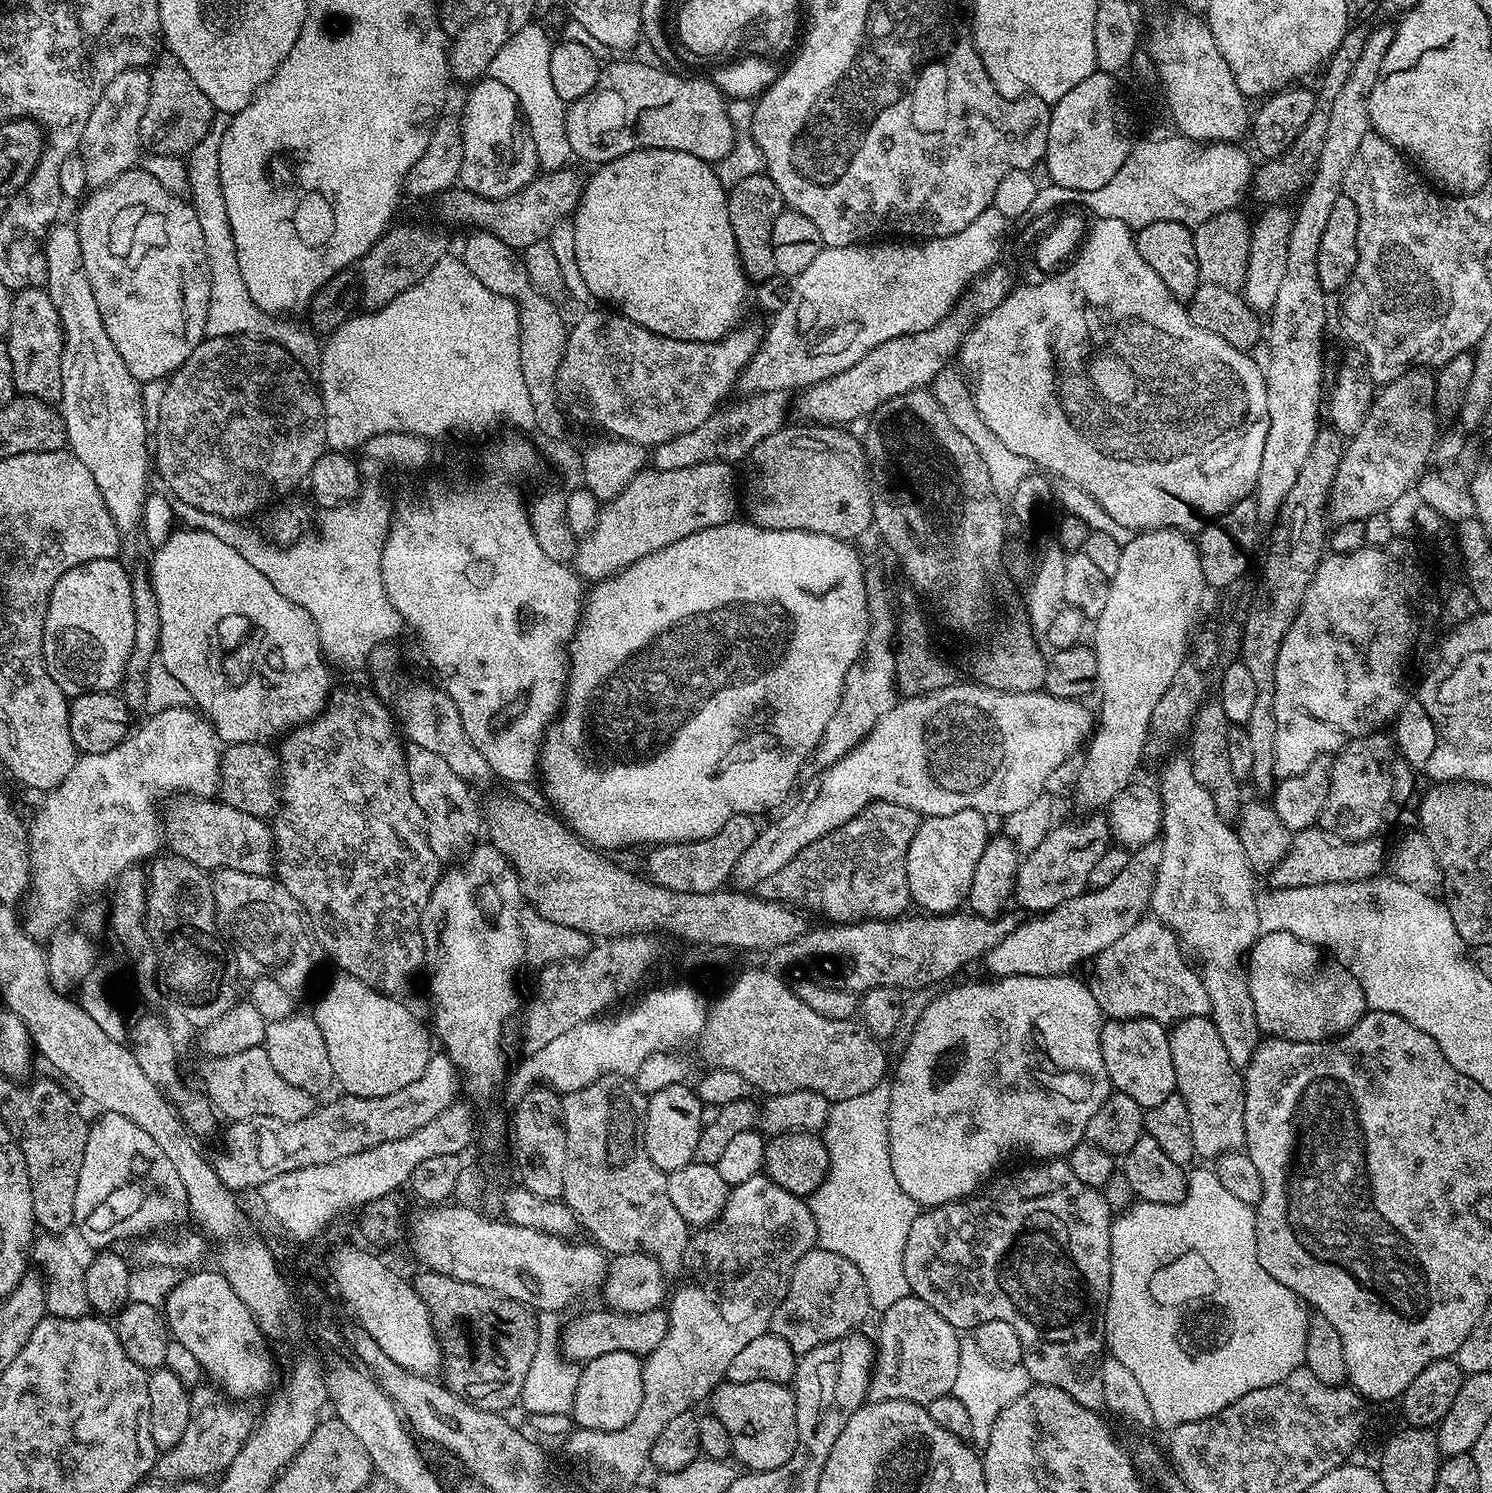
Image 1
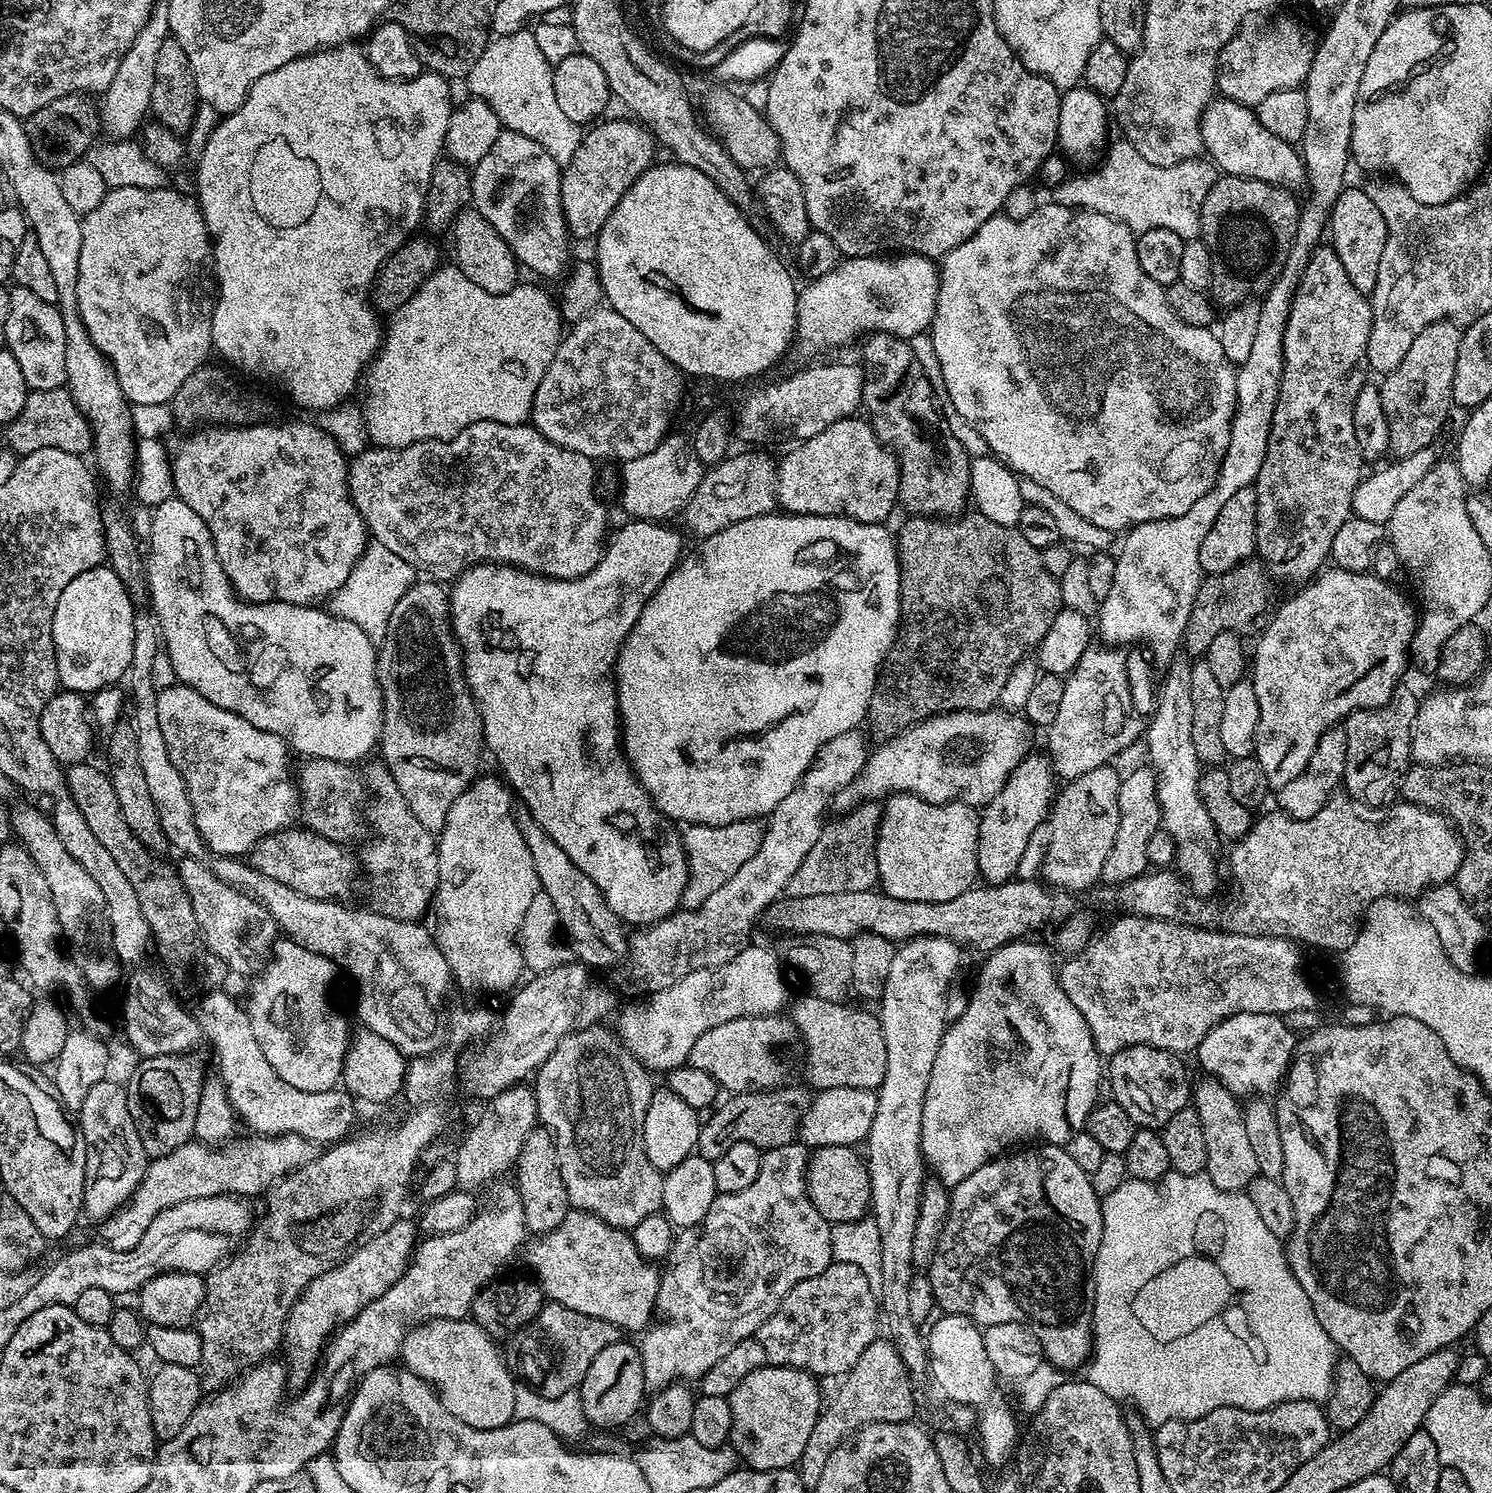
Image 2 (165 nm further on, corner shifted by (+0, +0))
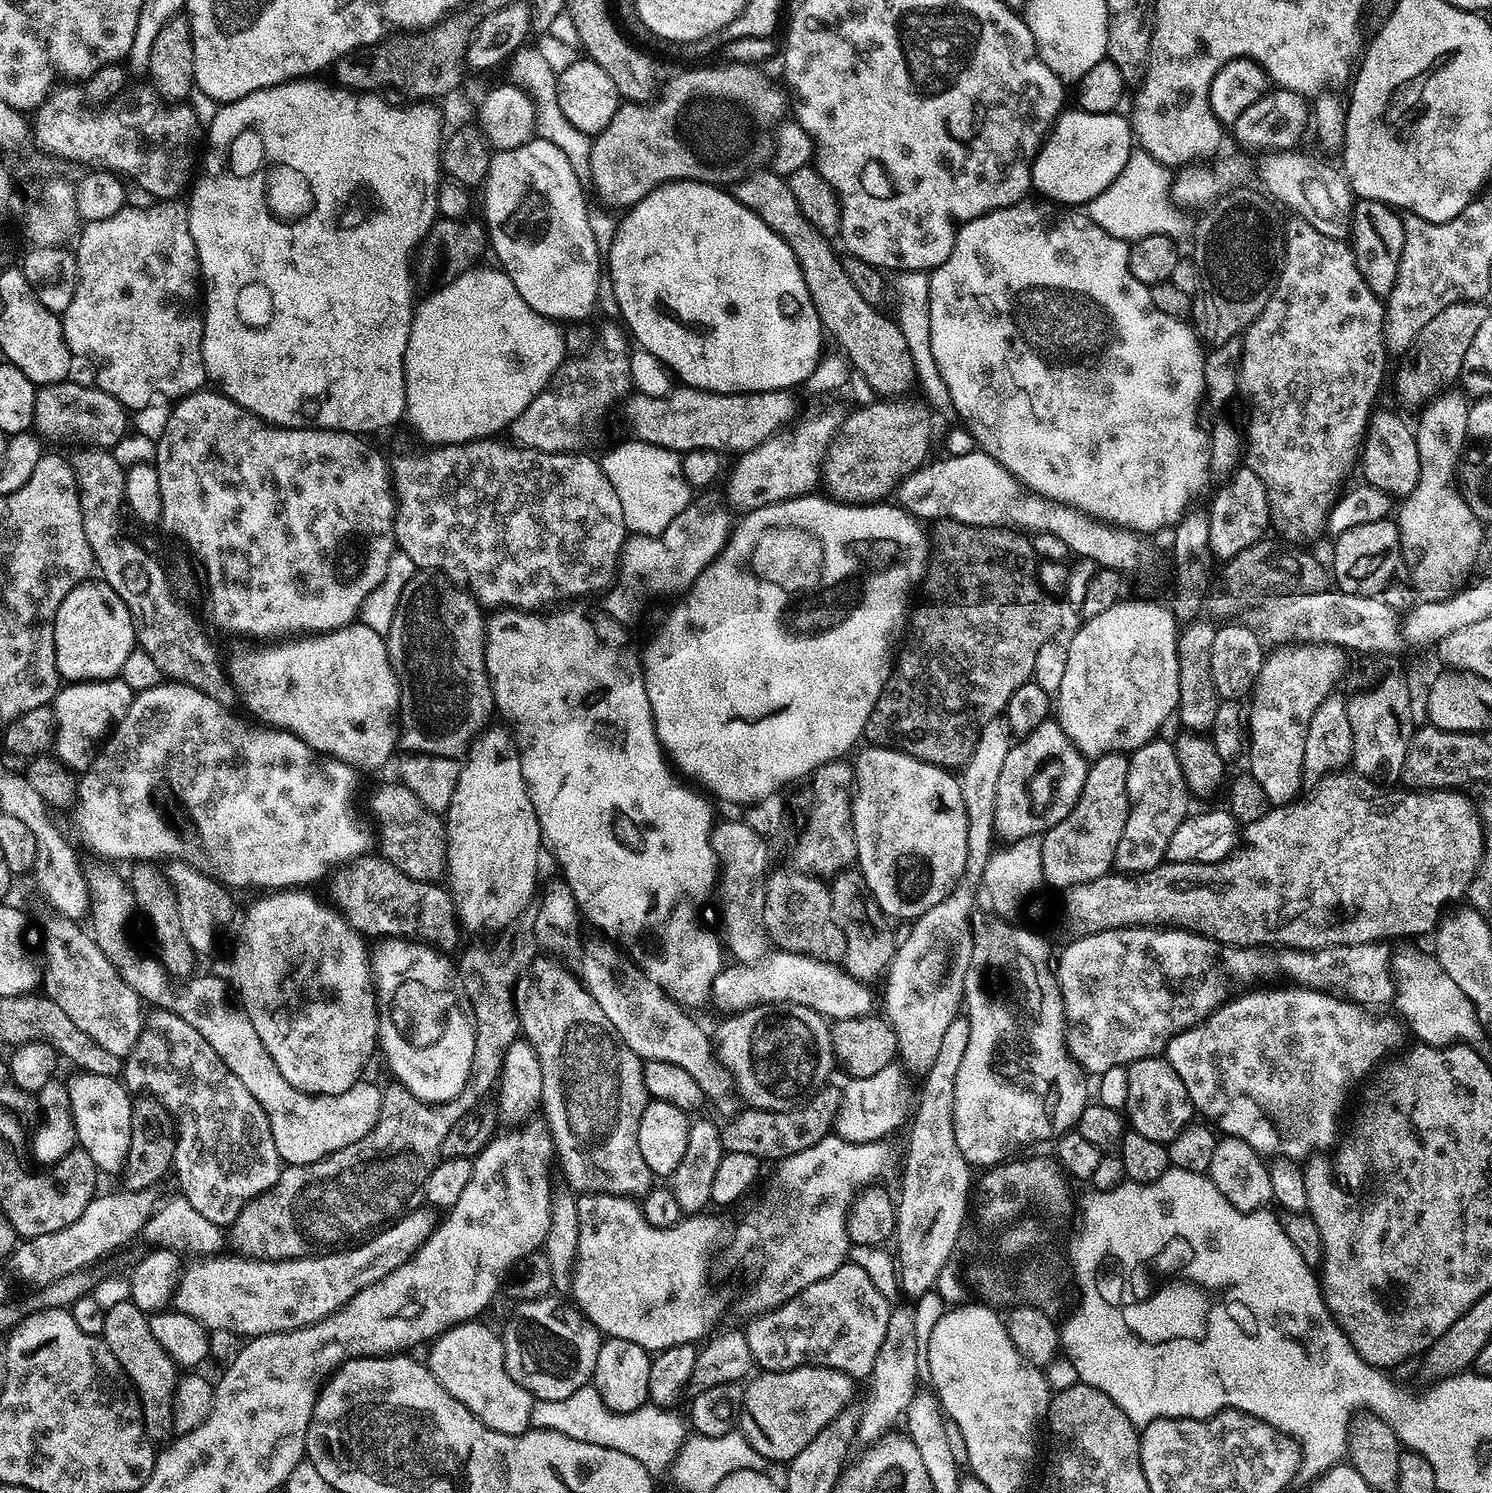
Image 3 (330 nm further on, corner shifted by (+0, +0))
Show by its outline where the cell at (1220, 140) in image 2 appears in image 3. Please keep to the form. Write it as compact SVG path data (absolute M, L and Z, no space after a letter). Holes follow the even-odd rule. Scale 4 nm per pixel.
M1280 150L1273 153L1260 170L1260 180L1264 183L1263 191L1281 200L1297 216L1302 217L1318 234L1326 234L1326 238L1347 241L1352 235L1352 209L1354 207L1354 193L1348 185L1348 177L1344 175L1339 167L1327 164L1324 160L1315 160L1312 156L1306 156L1297 150Z

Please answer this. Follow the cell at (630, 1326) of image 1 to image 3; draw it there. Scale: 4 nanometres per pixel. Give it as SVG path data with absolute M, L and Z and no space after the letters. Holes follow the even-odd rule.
M549 1294L536 1300L521 1300L515 1306L517 1308L509 1314L502 1331L506 1370L510 1378L514 1378L514 1382L518 1382L518 1386L526 1389L536 1400L570 1398L574 1390L589 1387L598 1362L602 1333L587 1320L576 1304L567 1304L559 1295Z

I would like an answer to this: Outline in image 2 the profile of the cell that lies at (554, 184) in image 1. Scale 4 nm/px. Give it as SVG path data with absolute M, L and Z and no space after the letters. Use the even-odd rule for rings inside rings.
M605 119L589 127L581 135L574 158L563 165L560 174L562 210L569 233L575 239L577 236L580 240L591 241L599 236L602 226L606 226L606 218L610 218L614 206L618 206L622 194L626 194L626 190L630 190L630 186L657 159L658 144L651 131L635 119L627 119Z

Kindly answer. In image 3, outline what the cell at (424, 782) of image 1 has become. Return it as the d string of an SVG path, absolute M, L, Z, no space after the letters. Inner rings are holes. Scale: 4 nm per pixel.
M435 570L417 571L410 582L406 582L402 598L398 598L398 610L394 610L394 623L386 637L388 657L400 680L398 724L403 731L398 736L398 752L404 757L400 760L399 779L432 812L447 813L468 745L489 723L488 715L494 712L492 680L486 670L487 638L485 609L471 592L459 588Z

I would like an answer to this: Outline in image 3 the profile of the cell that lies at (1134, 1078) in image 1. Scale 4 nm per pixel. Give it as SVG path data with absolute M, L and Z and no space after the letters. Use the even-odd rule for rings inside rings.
M1153 1054L1127 1065L1130 1090L1126 1092L1126 1120L1131 1131L1142 1134L1142 1138L1150 1138L1150 1142L1158 1142L1167 1146L1183 1128L1194 1120L1194 1109L1190 1094L1186 1094L1186 1086L1174 1074L1167 1059Z

